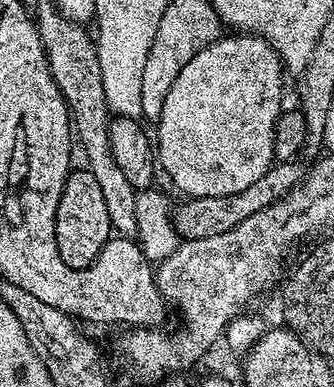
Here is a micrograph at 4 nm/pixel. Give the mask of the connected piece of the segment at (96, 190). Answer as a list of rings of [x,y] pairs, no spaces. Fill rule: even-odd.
[[[71,170],[60,197],[60,205],[56,209],[56,249],[60,249],[64,265],[77,271],[93,265],[100,257],[104,245],[112,238],[108,205],[104,205],[104,192],[90,170],[81,170]]]

